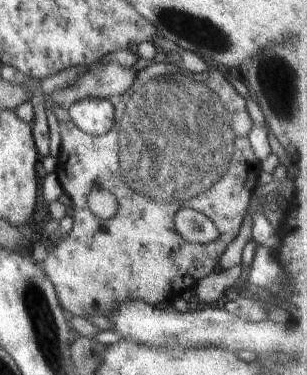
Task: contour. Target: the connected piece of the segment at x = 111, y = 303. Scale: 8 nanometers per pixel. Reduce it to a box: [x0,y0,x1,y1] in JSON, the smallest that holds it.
[39,60,264,318]

